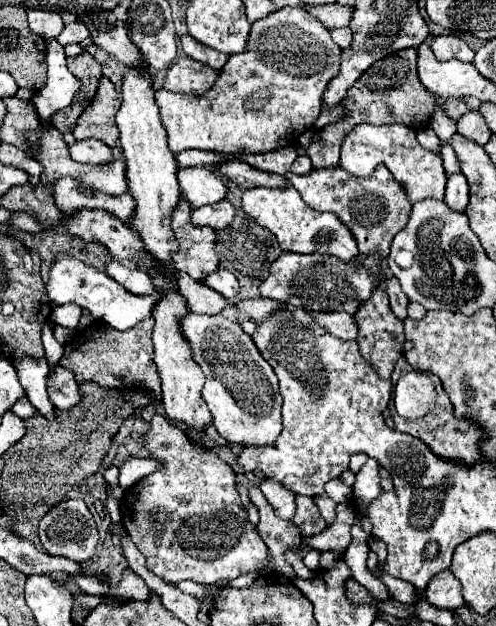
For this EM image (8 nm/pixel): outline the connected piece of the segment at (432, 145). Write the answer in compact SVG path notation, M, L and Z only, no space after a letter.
M426 127L426 131L416 131L416 137L418 137L418 141L420 141L420 145L422 145L424 149L428 149L428 151L432 151L434 154L441 157L439 151L441 141L436 133L432 131L432 127Z

